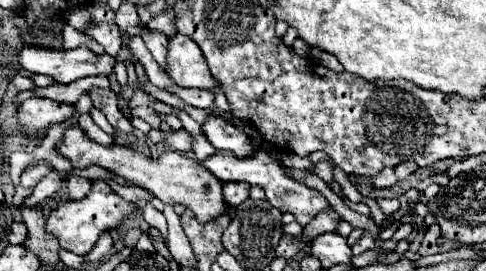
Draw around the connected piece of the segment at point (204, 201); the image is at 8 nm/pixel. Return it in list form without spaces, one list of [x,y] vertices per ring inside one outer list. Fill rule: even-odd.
[[[69,126],[63,138],[55,144],[55,150],[63,158],[67,158],[73,164],[73,168],[87,168],[93,164],[101,166],[107,172],[121,176],[129,184],[151,192],[163,204],[185,206],[187,210],[195,214],[199,222],[211,222],[213,218],[219,218],[221,214],[229,214],[229,204],[223,198],[223,182],[215,178],[209,170],[205,170],[201,162],[197,162],[195,158],[187,158],[181,152],[165,150],[163,154],[153,158],[147,152],[139,152],[139,150],[133,150],[133,148],[127,148],[115,142],[111,146],[103,146],[103,144],[93,142],[79,126]]]

